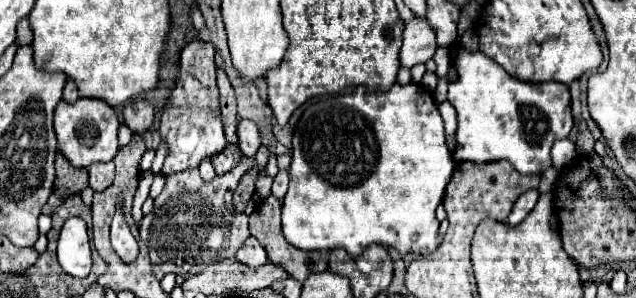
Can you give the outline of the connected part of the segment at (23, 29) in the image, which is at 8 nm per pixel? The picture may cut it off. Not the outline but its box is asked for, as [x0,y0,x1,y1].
[17,18,33,48]

